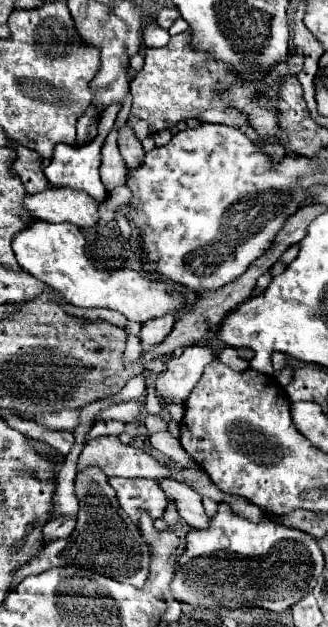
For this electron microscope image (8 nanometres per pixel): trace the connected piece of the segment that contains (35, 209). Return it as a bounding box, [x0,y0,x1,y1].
[23,188,99,228]

